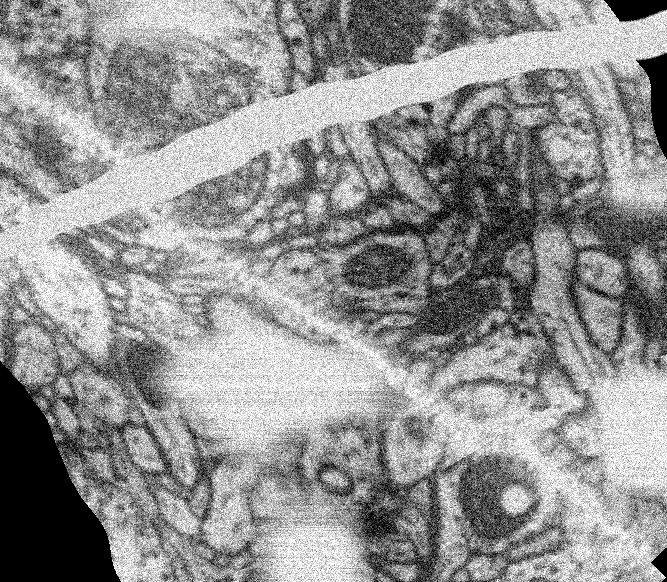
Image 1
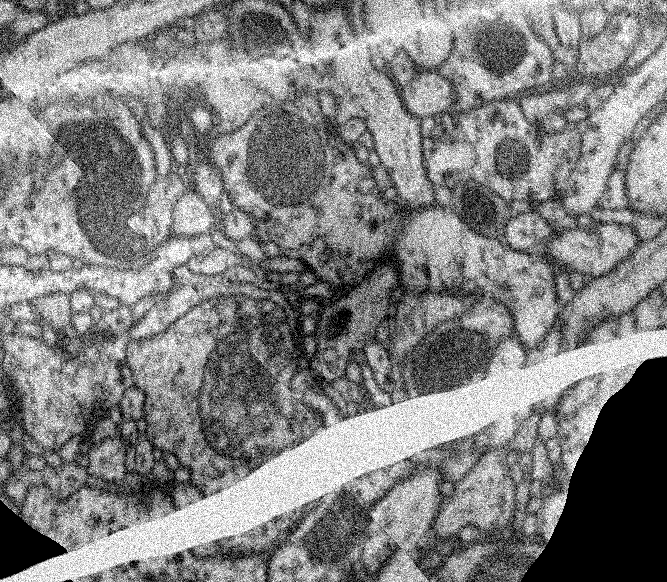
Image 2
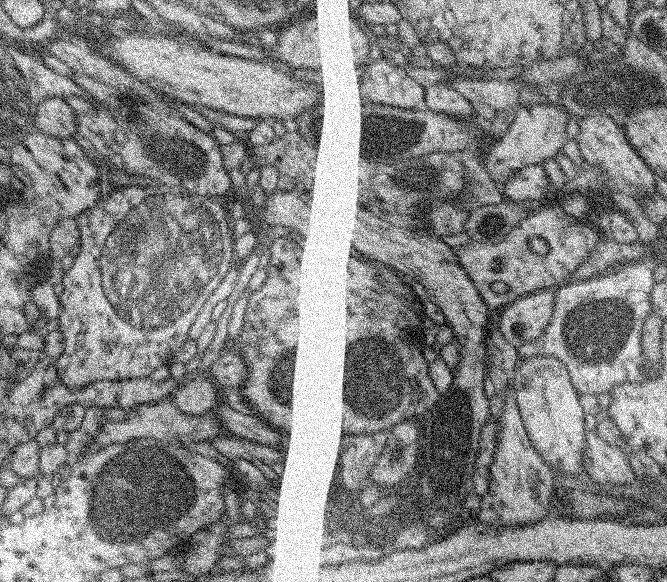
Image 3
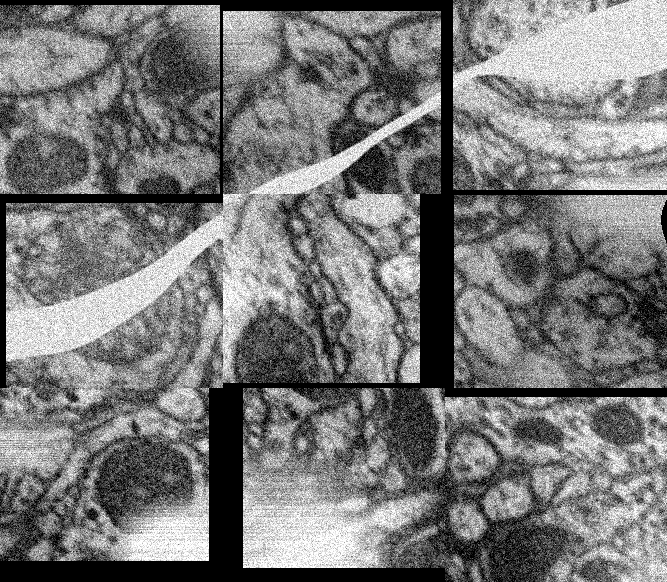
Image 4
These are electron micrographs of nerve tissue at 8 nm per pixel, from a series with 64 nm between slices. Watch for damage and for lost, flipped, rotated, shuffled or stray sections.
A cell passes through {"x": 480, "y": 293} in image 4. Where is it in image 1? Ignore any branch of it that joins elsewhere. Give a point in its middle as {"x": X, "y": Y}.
{"x": 487, "y": 421}

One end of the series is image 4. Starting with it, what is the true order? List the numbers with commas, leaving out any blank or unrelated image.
4, 2, 3, 1

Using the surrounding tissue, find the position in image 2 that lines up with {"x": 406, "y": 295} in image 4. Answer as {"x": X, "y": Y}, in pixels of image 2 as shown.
{"x": 409, "y": 81}

